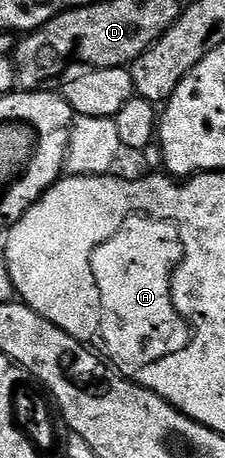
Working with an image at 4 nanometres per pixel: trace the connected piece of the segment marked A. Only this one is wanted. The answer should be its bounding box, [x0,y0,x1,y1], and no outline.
[90,214,191,372]

